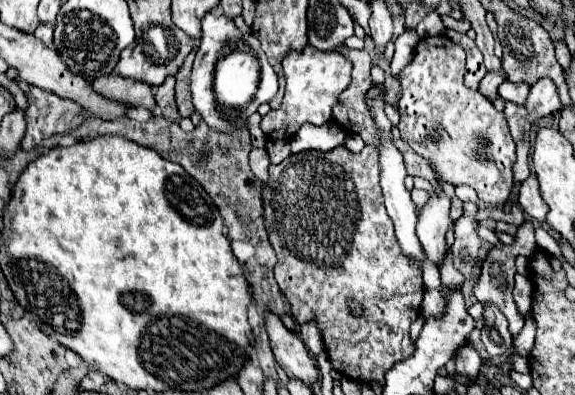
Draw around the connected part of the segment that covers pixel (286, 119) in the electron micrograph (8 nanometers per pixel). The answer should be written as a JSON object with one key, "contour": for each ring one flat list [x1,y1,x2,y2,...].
{"contour":[[305,46,301,52,289,52,283,60,285,96,279,110,269,110,261,120,261,130,269,140,289,140,303,124,323,126,331,120,331,108,337,104,339,94,351,82,351,62,337,50,321,52]]}

